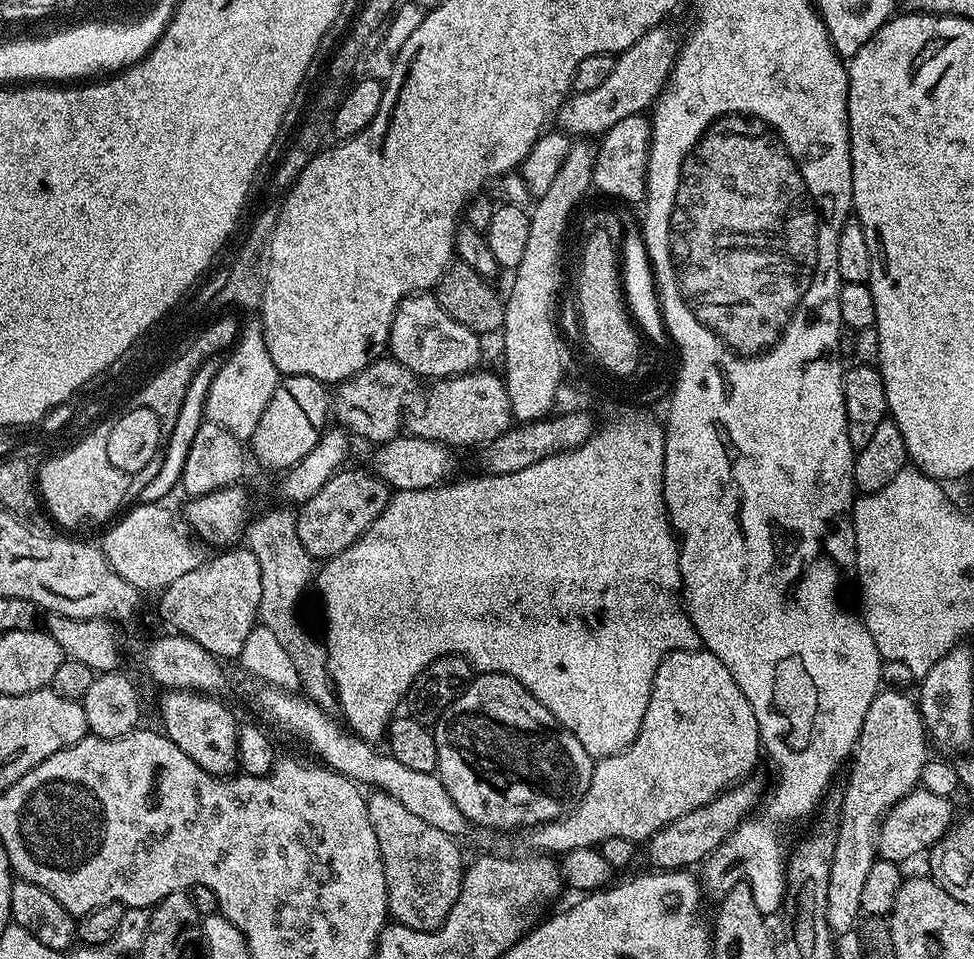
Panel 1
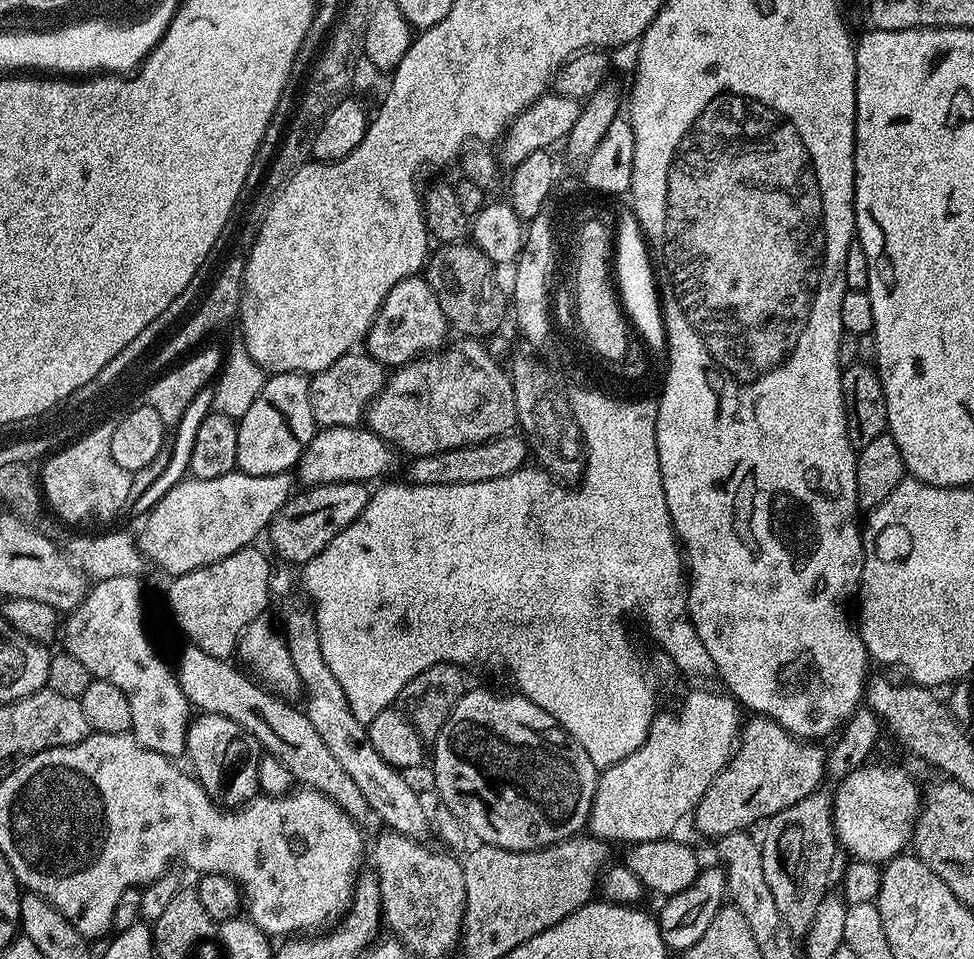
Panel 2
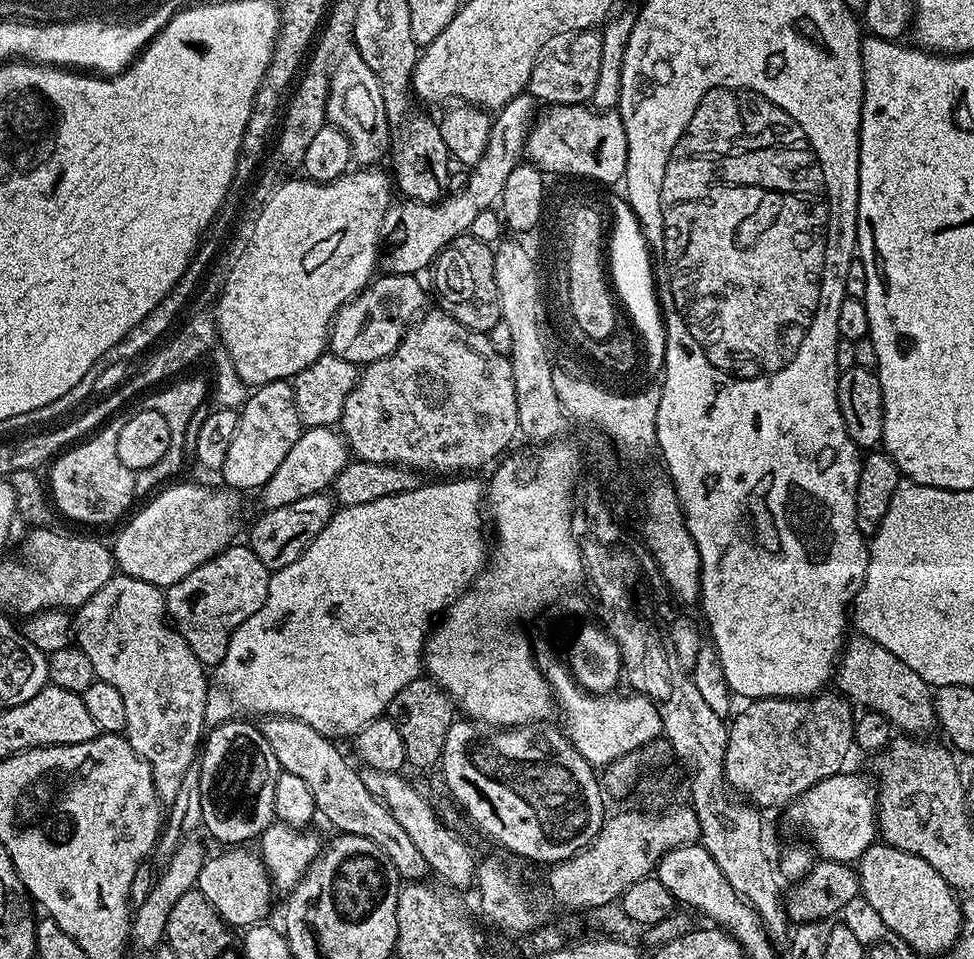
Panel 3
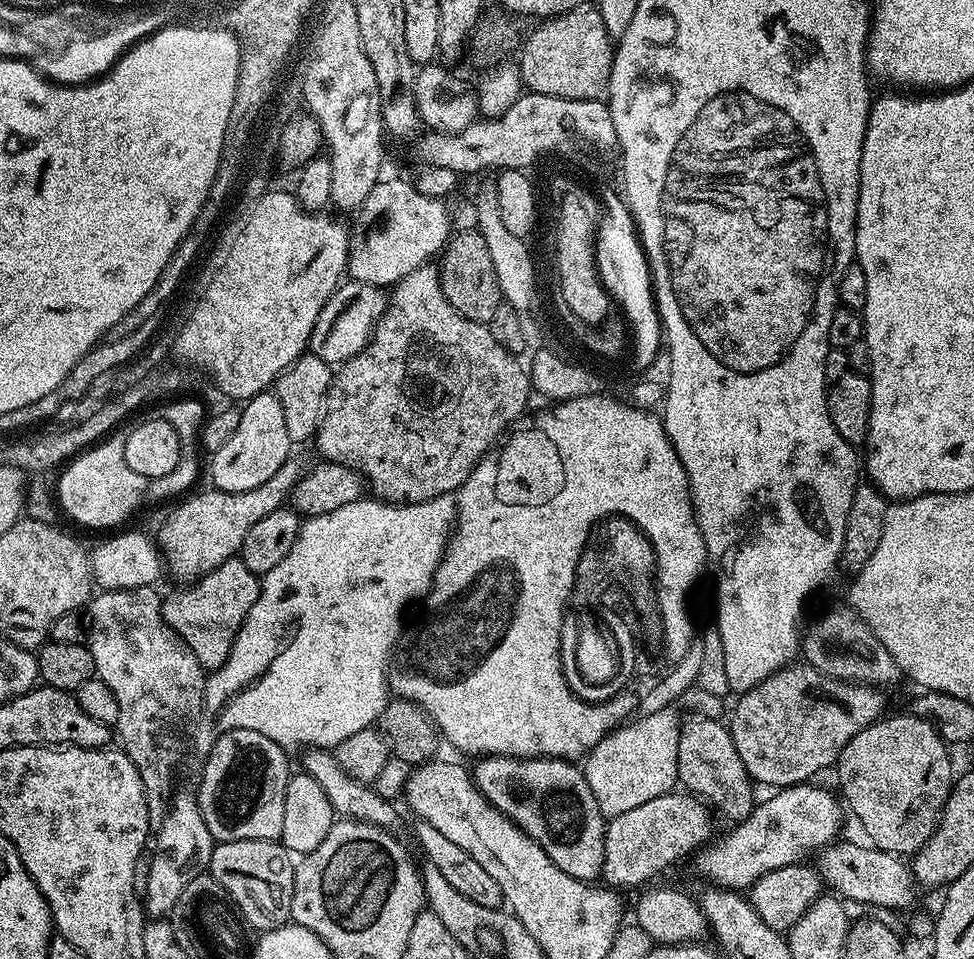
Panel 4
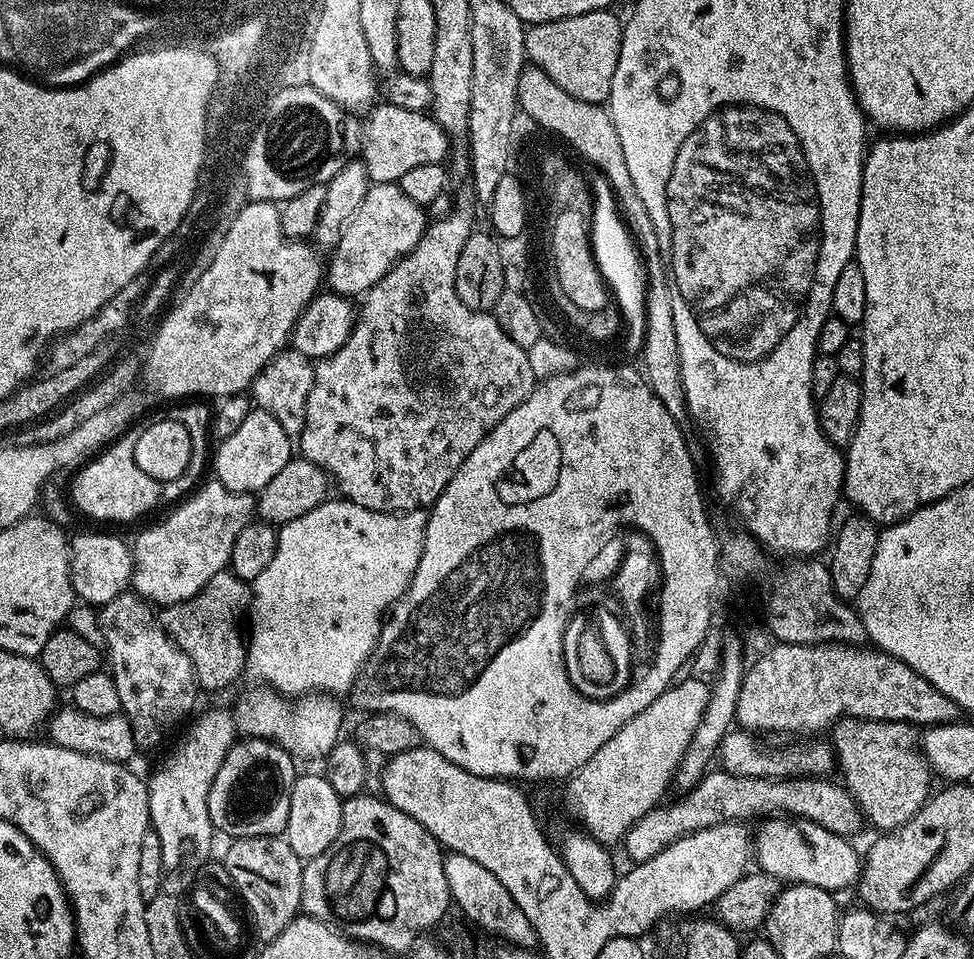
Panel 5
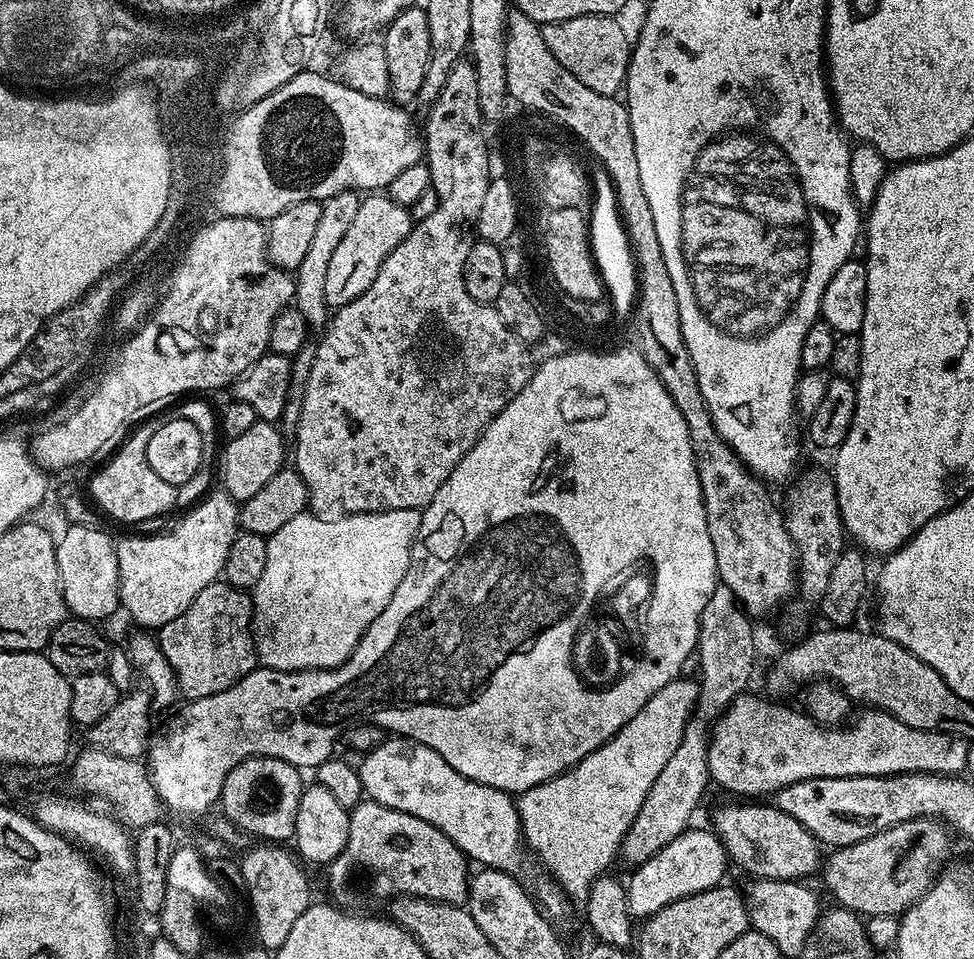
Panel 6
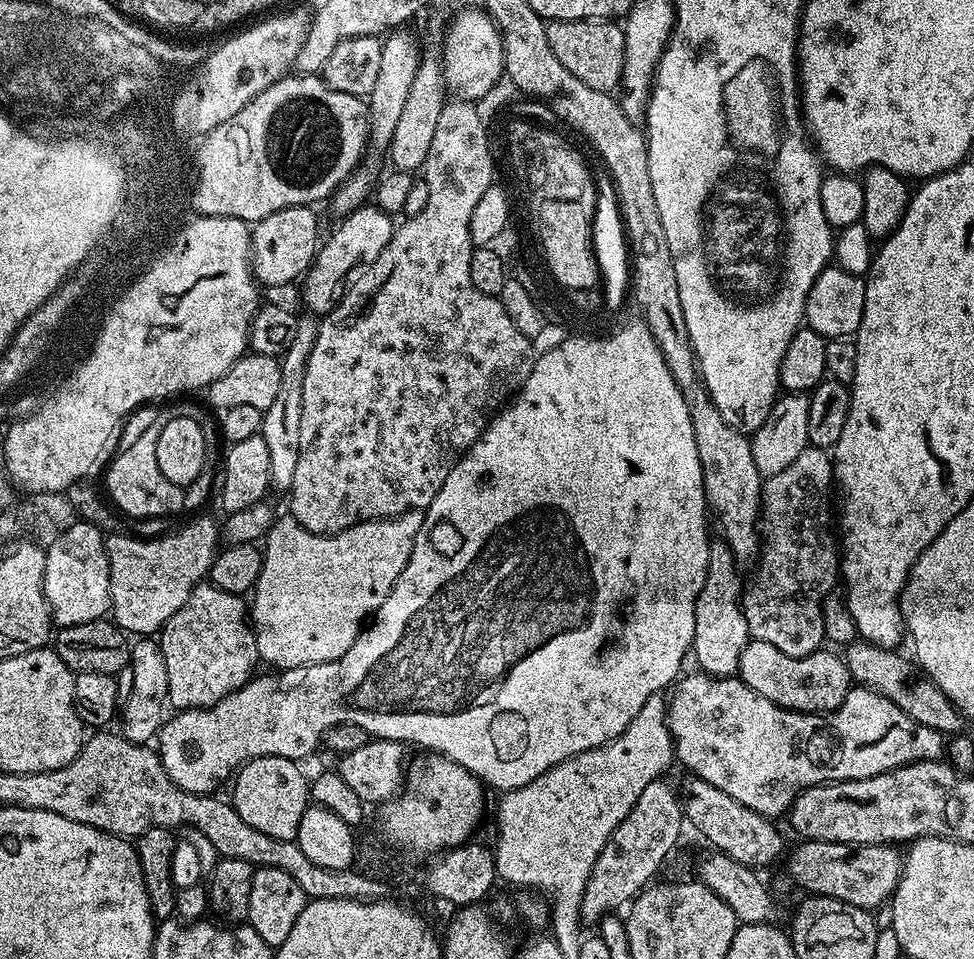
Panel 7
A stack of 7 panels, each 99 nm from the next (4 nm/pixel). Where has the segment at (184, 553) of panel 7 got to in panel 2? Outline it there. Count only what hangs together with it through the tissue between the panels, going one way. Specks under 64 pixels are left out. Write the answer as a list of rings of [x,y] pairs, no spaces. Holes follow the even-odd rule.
[[[334,426],[320,428],[314,439],[304,448],[298,465],[301,485],[345,484],[346,482],[379,481],[392,468],[394,449],[381,436],[375,436],[367,426]]]

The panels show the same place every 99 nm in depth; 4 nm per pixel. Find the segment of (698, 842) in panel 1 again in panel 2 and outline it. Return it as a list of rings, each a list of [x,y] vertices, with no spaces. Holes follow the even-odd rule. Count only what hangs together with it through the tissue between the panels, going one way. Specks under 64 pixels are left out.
[[[756,714],[752,721],[743,725],[738,747],[732,754],[732,760],[714,778],[714,782],[706,790],[706,794],[696,804],[694,821],[696,828],[704,836],[719,838],[726,835],[734,835],[751,829],[751,824],[759,825],[769,820],[778,810],[786,810],[786,806],[794,806],[794,802],[802,802],[826,780],[826,752],[820,749],[816,742],[801,740],[787,732],[778,722],[774,722],[769,716]]]

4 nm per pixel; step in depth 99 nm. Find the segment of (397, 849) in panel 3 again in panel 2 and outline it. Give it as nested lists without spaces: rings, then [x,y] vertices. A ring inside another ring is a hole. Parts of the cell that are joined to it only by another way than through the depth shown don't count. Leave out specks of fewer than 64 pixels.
[[[191,646],[185,649],[180,661],[175,661],[174,671],[182,686],[182,694],[186,694],[193,709],[200,708],[196,710],[238,722],[238,726],[247,730],[267,755],[278,758],[278,762],[290,770],[293,781],[326,794],[357,822],[373,819],[373,810],[366,798],[362,798],[362,790],[358,790],[358,785],[352,781],[350,774],[346,774],[346,769],[336,761],[326,742],[322,742],[318,730],[314,730],[304,711],[297,705],[295,708],[294,705],[287,704],[282,697],[259,688],[254,681],[239,672],[232,662],[219,660],[214,658],[214,654],[206,654],[204,650]]]

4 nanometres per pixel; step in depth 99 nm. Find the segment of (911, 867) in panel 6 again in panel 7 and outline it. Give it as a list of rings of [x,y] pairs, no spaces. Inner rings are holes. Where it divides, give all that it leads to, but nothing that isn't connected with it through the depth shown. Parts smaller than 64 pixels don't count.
[[[804,840],[796,848],[796,853],[792,856],[792,861],[788,864],[788,872],[796,879],[796,884],[800,888],[805,888],[805,893],[813,896],[829,896],[835,900],[846,902],[855,908],[867,908],[876,910],[879,904],[887,905],[891,901],[892,893],[895,892],[898,882],[900,881],[900,870],[902,867],[902,852],[899,852],[899,847],[890,844],[847,844],[846,842],[822,842],[821,840]]]

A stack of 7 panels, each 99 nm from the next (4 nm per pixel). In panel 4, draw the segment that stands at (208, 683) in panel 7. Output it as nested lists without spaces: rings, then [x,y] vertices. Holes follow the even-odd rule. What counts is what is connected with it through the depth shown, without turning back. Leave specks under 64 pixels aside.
[[[233,558],[222,562],[214,570],[210,570],[200,577],[199,580],[189,583],[187,586],[180,586],[177,592],[172,592],[169,596],[163,597],[160,609],[164,615],[164,621],[182,637],[186,646],[190,646],[194,658],[198,658],[198,662],[205,670],[218,669],[226,662],[234,638],[238,634],[246,614],[252,609],[252,604],[258,602],[260,582],[261,577],[252,572],[250,566],[246,566],[246,562]]]

